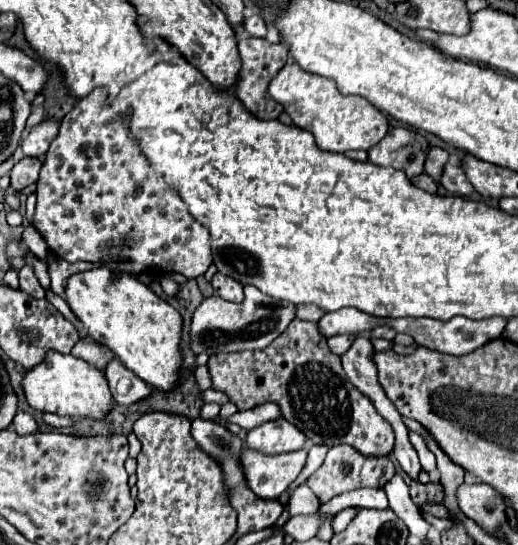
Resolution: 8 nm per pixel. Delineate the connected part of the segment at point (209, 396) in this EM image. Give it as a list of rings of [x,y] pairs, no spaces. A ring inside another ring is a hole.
[[[211,388],[203,391],[203,401],[205,401],[205,403],[219,403],[219,405],[223,405],[223,403],[229,401],[229,397],[227,397],[225,393],[215,391],[215,389]]]

